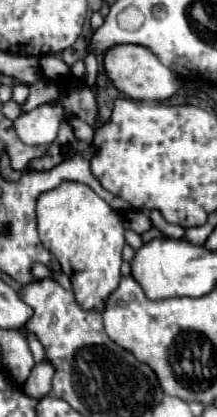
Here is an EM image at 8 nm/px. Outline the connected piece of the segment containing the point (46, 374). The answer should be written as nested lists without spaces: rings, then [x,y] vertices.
[[[42,361],[34,365],[30,377],[24,381],[20,391],[24,391],[24,395],[32,395],[32,399],[42,399],[52,389],[52,375],[54,367],[48,361]]]

